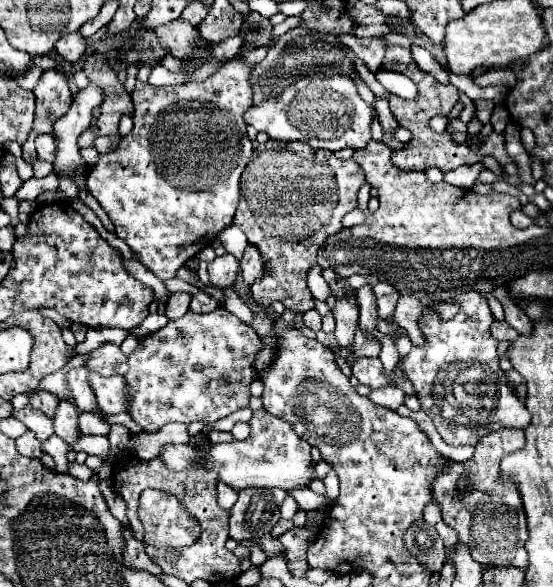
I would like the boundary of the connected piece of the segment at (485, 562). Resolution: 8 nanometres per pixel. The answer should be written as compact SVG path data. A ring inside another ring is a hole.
M502 429L498 433L490 433L480 439L478 453L470 461L460 465L450 463L446 473L436 477L434 481L434 499L440 503L444 523L458 533L458 539L470 547L472 557L482 567L528 565L528 553L524 549L528 541L528 529L526 529L528 523L524 517L524 505L520 505L520 493L516 493L516 485L512 485L512 481L500 481L502 455L516 451L522 445L524 445L522 429ZM460 475L464 475L468 479L468 485L472 487L462 501L458 501L454 493Z

